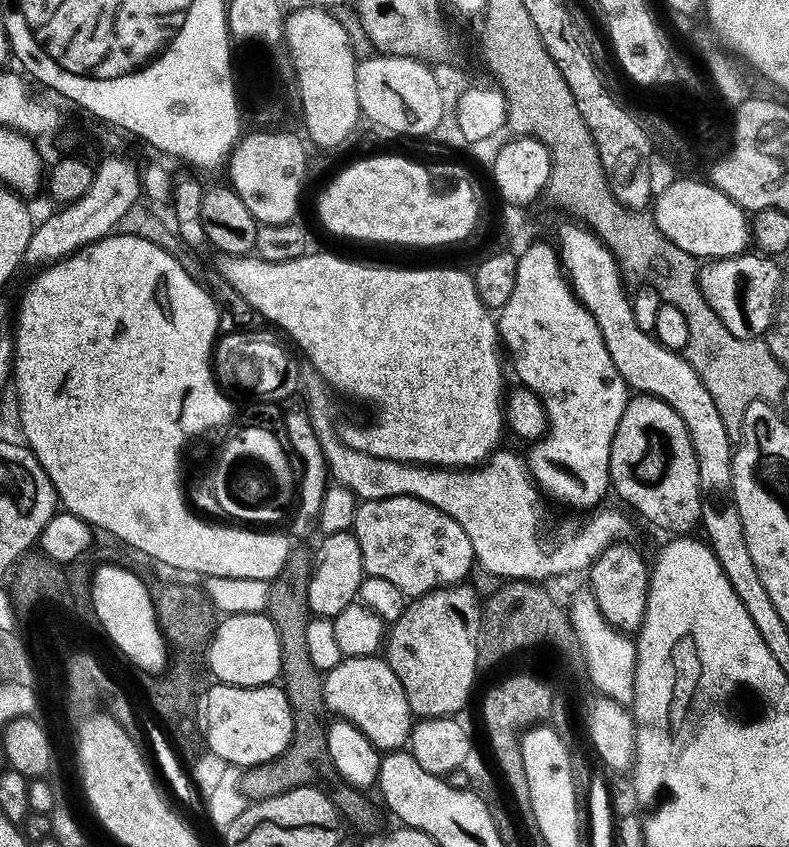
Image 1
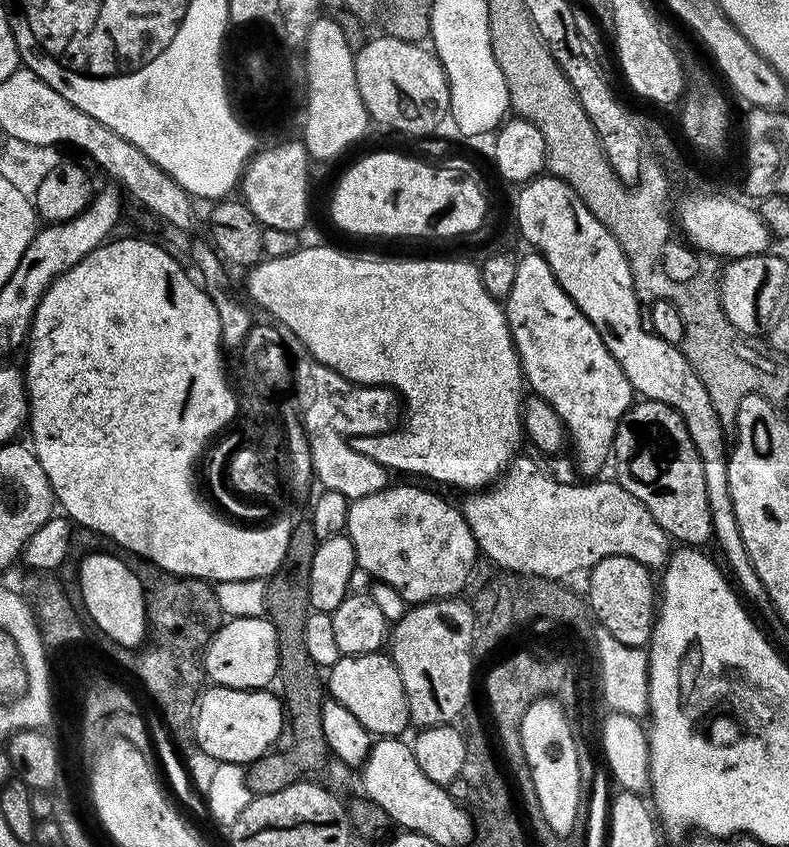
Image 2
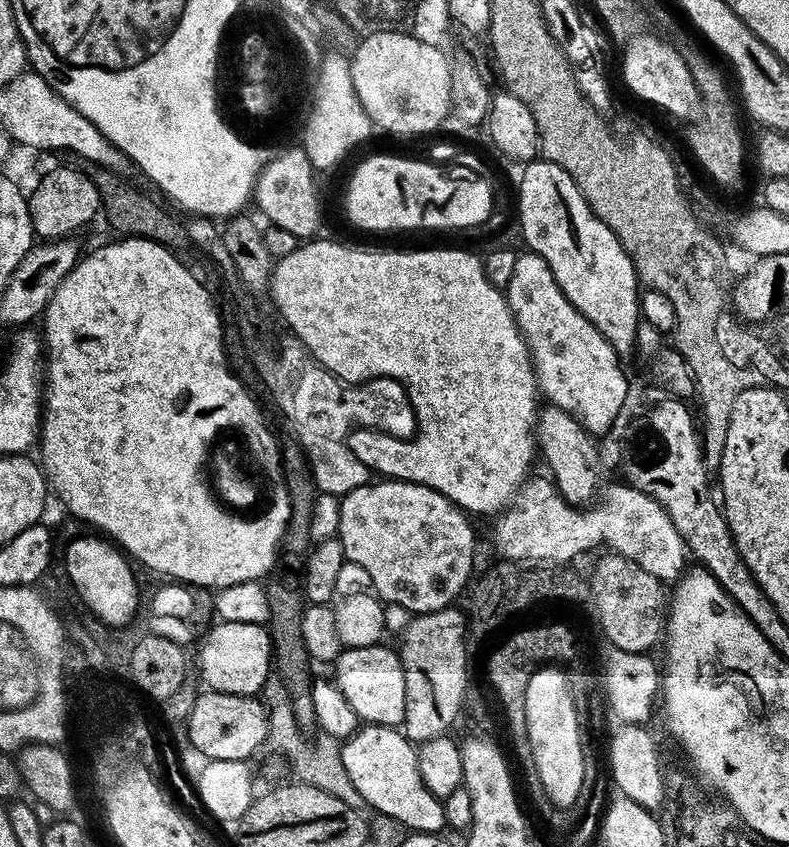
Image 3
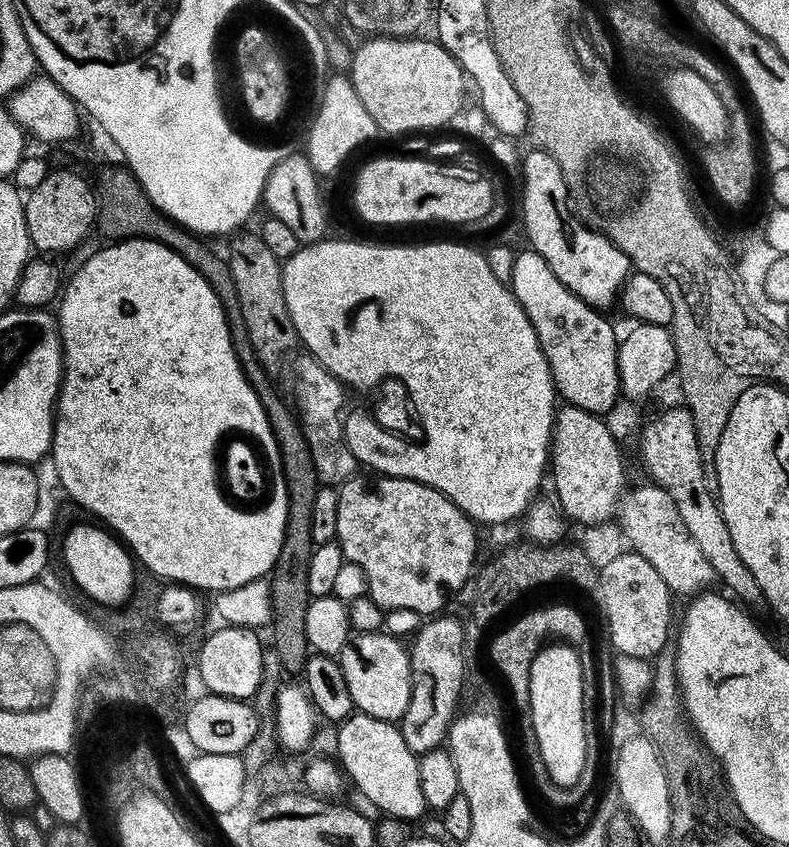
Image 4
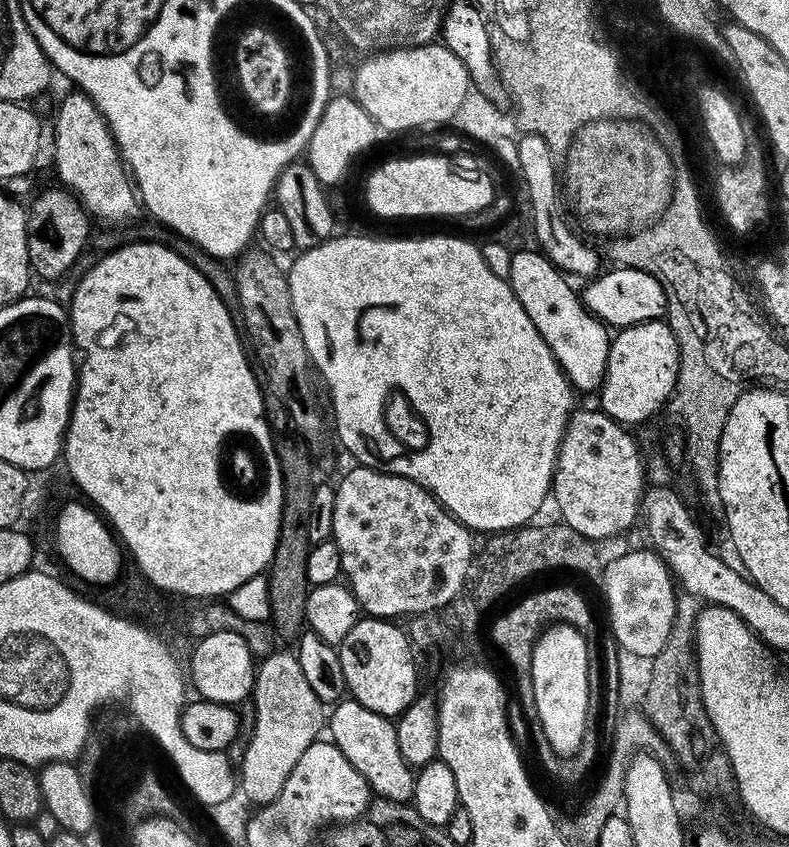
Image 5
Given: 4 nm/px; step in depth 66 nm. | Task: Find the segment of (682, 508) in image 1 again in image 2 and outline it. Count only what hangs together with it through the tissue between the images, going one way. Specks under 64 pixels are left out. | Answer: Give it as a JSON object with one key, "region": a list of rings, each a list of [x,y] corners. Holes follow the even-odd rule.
{"region":[[[641,399],[633,403],[626,415],[620,419],[618,430],[614,434],[611,459],[616,460],[614,479],[623,486],[650,514],[658,526],[680,546],[704,546],[712,540],[712,523],[710,522],[710,502],[706,502],[706,477],[702,475],[702,458],[690,438],[684,425],[684,419],[670,406],[657,400]]]}

